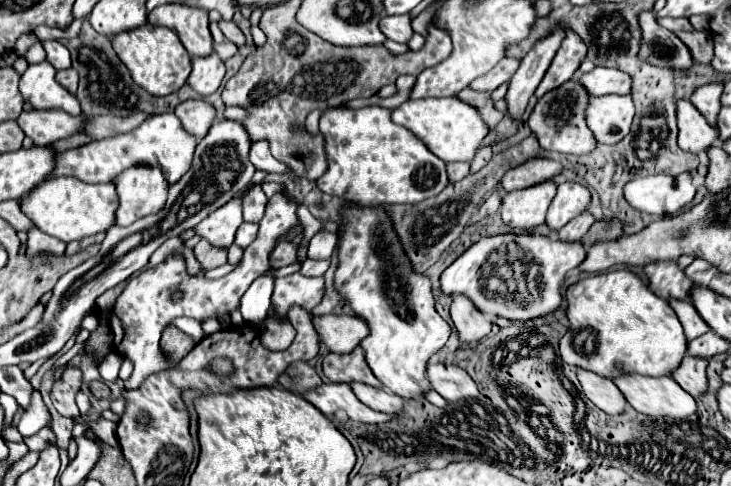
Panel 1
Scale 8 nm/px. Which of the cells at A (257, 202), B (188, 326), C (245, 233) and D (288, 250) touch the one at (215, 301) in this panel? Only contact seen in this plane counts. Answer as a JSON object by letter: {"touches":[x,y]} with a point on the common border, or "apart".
{"A":{"touches":[265,210]},"B":{"touches":[185,316]},"C":{"touches":[255,237]},"D":{"touches":[270,252]}}

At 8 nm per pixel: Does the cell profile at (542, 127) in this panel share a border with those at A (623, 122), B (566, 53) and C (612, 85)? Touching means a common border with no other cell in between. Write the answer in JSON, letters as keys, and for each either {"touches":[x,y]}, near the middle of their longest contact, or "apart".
{"A":{"touches":[587,123]},"B":{"touches":[556,86]},"C":{"touches":[584,87]}}

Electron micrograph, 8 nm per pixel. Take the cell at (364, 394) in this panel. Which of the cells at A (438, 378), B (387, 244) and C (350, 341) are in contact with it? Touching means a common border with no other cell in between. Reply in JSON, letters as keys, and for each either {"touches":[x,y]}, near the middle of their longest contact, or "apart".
{"A":"apart","B":{"touches":[394,393]},"C":"apart"}

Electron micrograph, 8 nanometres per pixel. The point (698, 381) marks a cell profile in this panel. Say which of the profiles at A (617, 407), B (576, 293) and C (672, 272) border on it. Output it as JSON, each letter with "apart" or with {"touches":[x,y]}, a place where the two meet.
{"A":"apart","B":{"touches":[677,365]},"C":"apart"}

